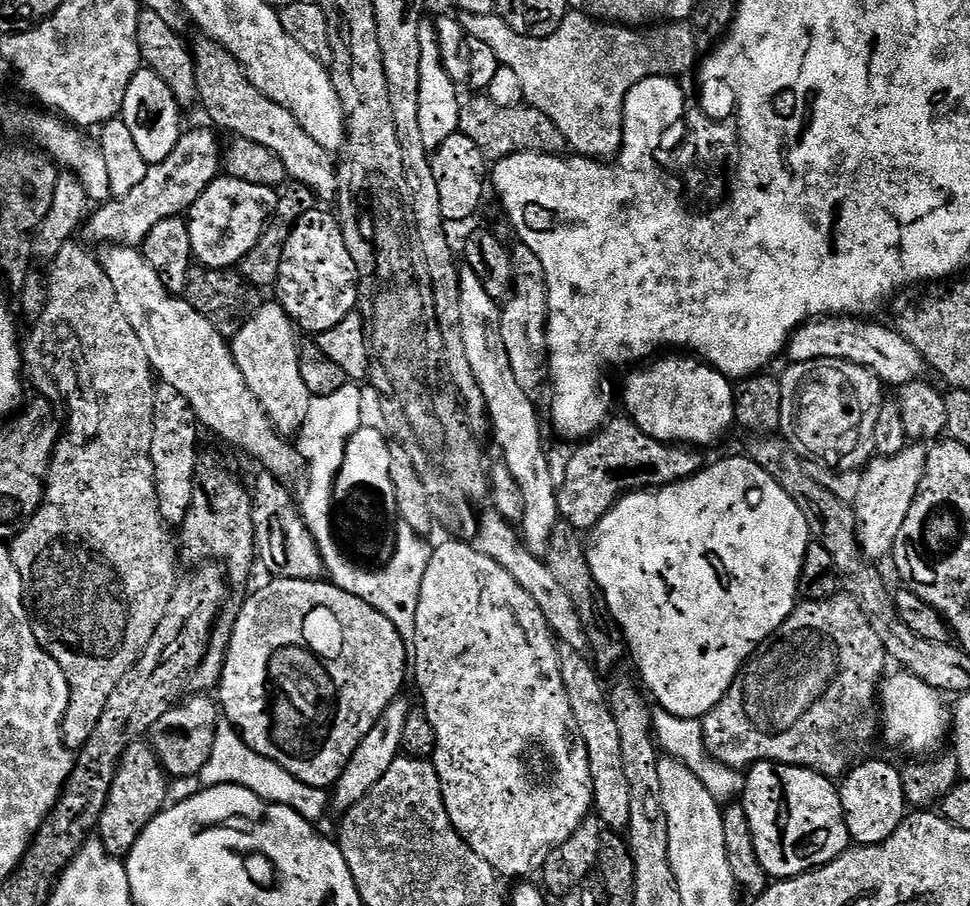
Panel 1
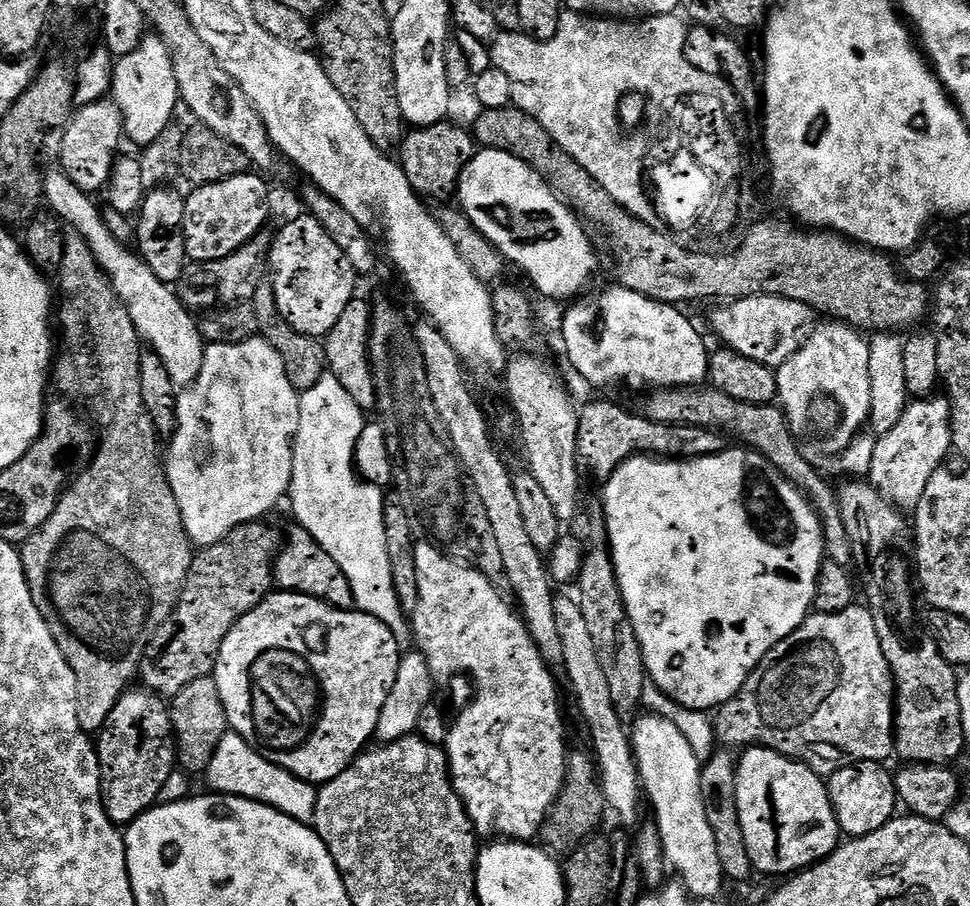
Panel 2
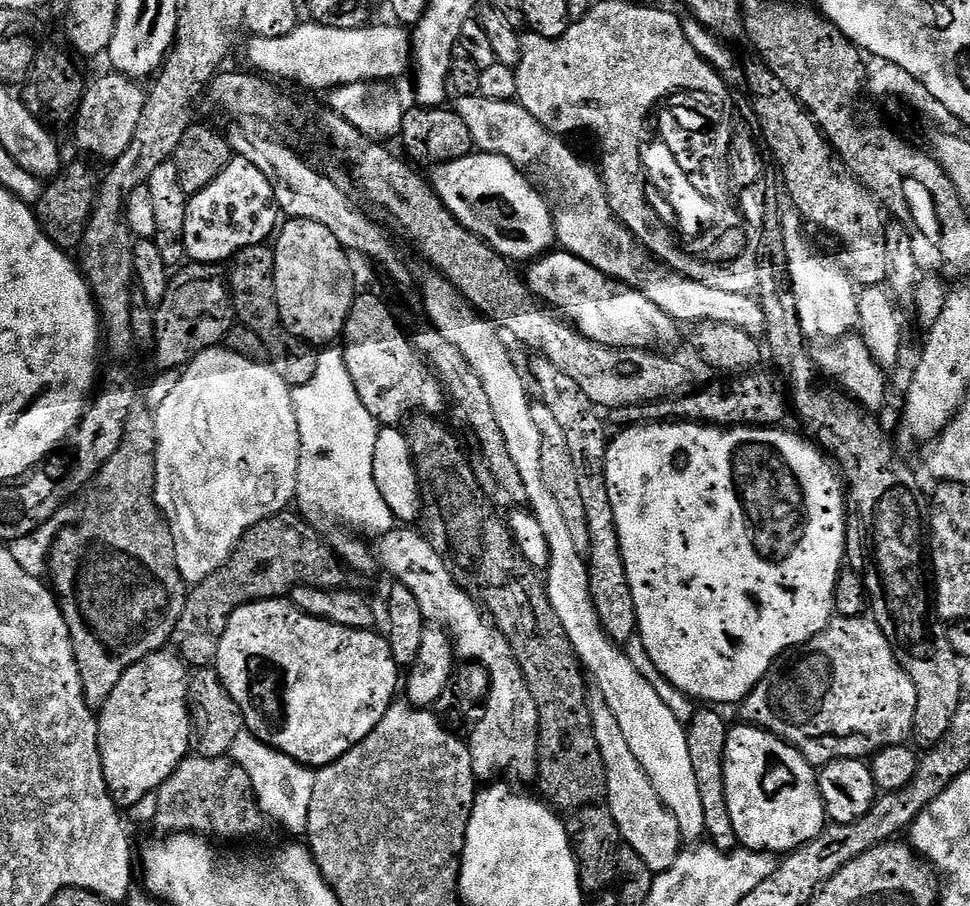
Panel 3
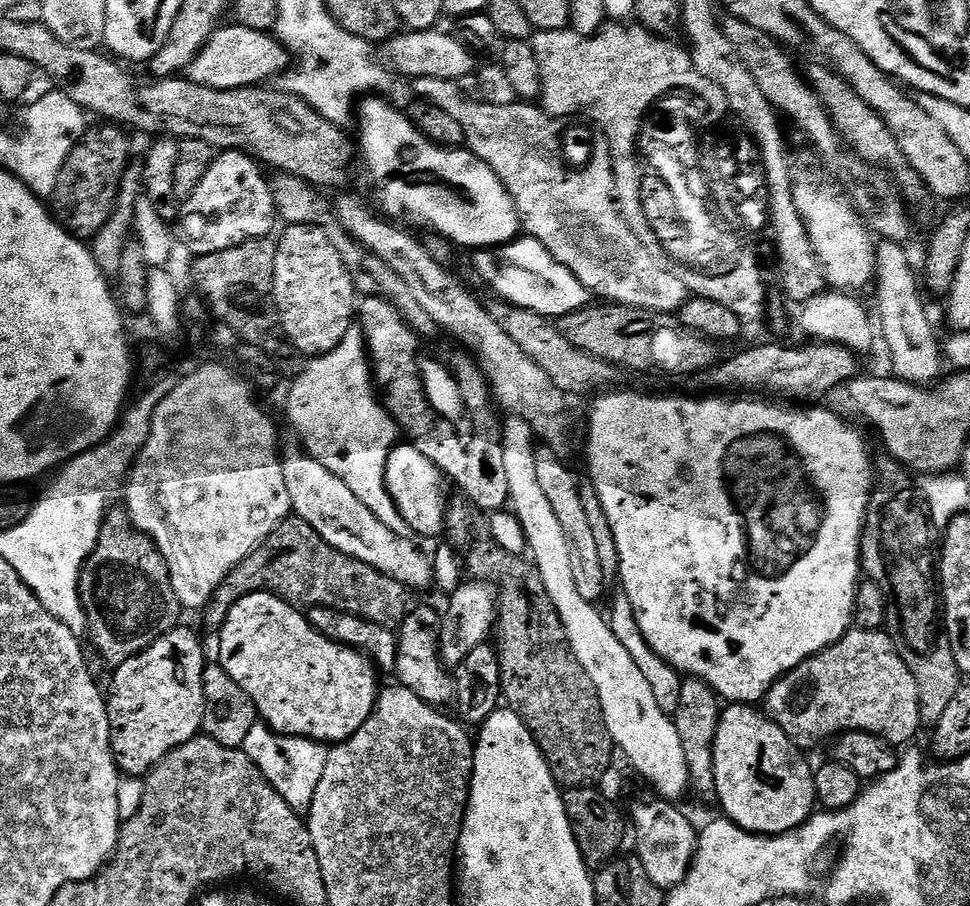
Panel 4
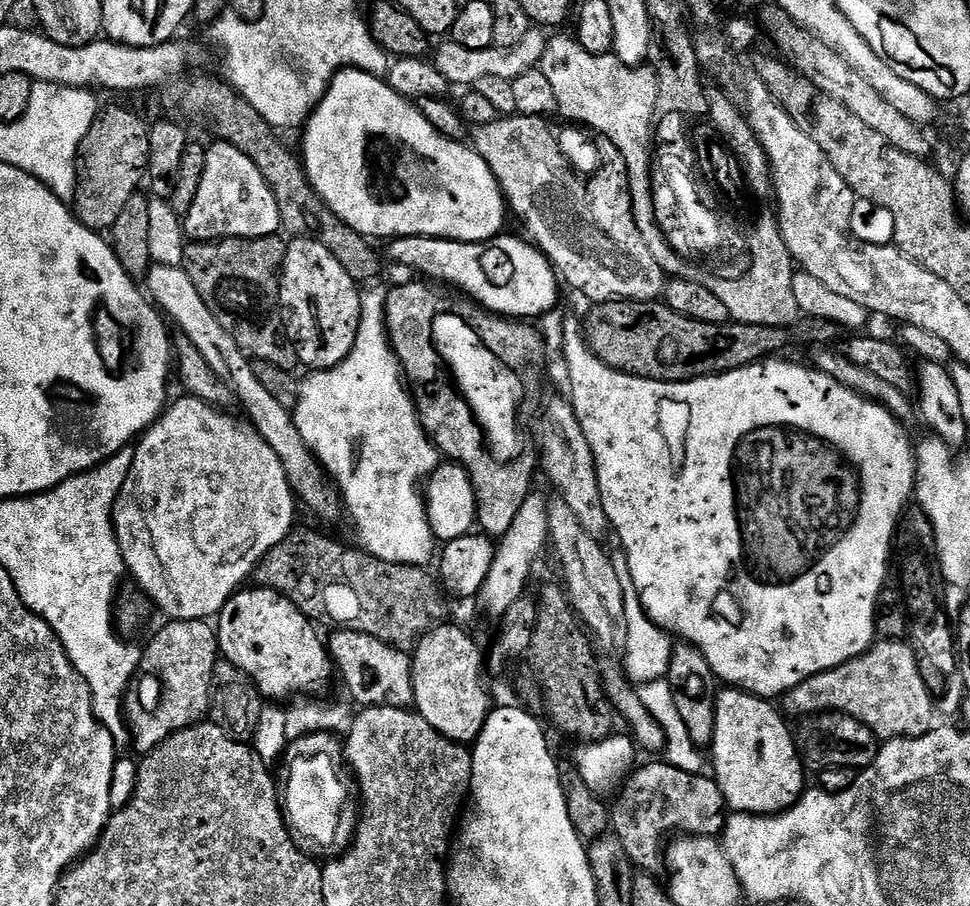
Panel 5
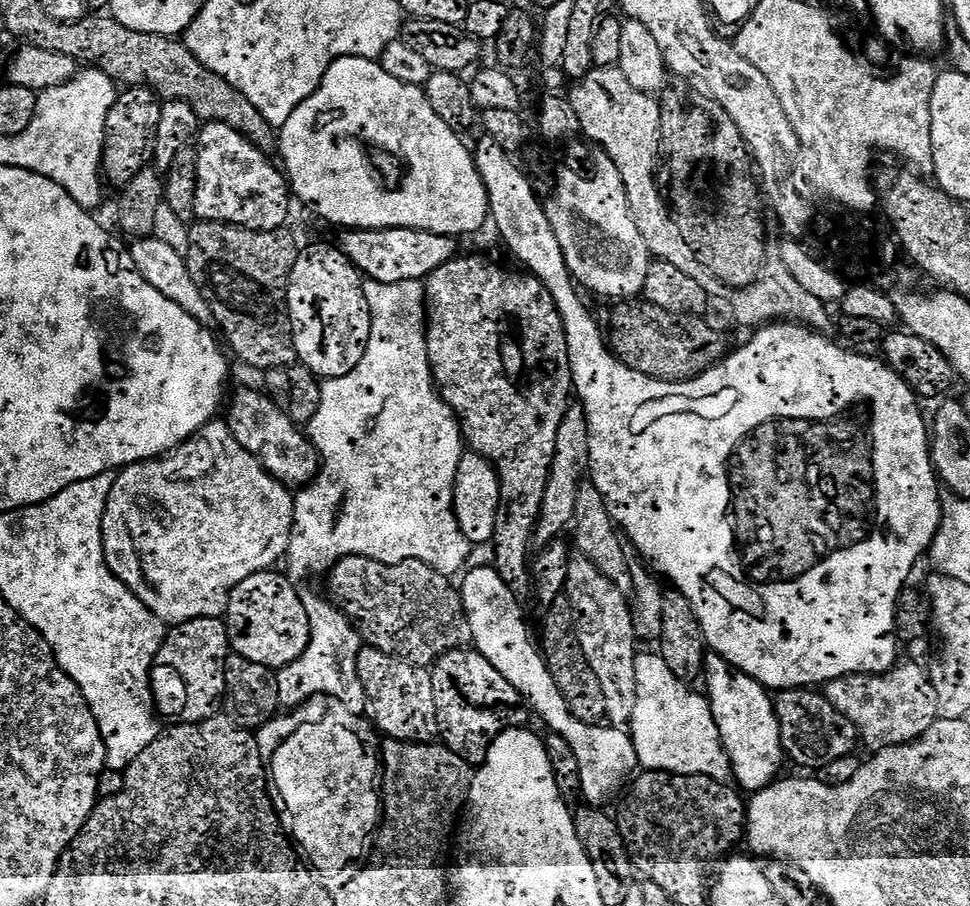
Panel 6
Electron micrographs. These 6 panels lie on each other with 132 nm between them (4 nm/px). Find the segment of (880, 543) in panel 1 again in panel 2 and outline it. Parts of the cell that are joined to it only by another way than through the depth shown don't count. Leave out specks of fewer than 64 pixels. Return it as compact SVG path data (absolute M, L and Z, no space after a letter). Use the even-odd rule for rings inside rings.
M940 398L911 401L896 426L877 439L868 481L899 509L916 508L928 480L941 467L946 454L951 453L950 406L947 399Z

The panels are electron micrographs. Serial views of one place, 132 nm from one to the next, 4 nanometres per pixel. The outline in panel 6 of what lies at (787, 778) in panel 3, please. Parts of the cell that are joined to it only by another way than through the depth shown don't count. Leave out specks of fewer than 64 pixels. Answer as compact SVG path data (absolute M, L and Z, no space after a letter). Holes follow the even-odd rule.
M705 655L702 683L708 687L707 704L720 735L720 745L731 764L731 779L745 793L751 794L761 792L781 775L780 763L785 763L786 757L769 689L756 680L748 680L748 688L743 688L735 678L733 669L721 656Z

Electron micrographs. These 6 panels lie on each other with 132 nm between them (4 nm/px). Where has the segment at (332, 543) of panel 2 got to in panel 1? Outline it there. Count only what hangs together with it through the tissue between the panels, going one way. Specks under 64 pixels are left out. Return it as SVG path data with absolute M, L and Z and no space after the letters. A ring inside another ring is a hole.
M348 382L330 395L311 397L307 401L298 428L296 452L301 461L302 459L308 460L308 482L301 500L299 497L298 506L304 524L316 542L316 548L324 562L325 570L332 570L333 578L338 580L336 586L348 594L361 598L372 609L388 617L392 622L410 624L415 621L418 581L425 573L426 566L432 557L433 545L425 537L419 536L410 526L404 526L401 529L402 537L393 545L392 566L380 574L364 574L348 566L338 556L328 534L326 506L331 500L332 484L343 462L344 448L348 439L362 424L360 420L362 396L357 388L359 388L357 385Z

